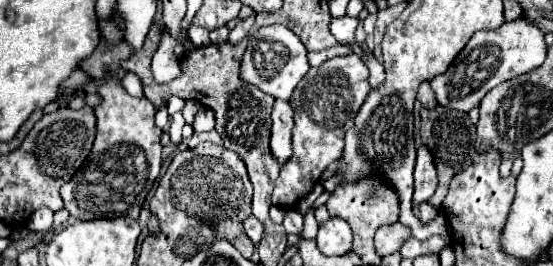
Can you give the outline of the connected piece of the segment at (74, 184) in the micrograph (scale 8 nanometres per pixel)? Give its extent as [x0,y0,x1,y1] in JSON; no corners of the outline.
[61,81,163,221]

